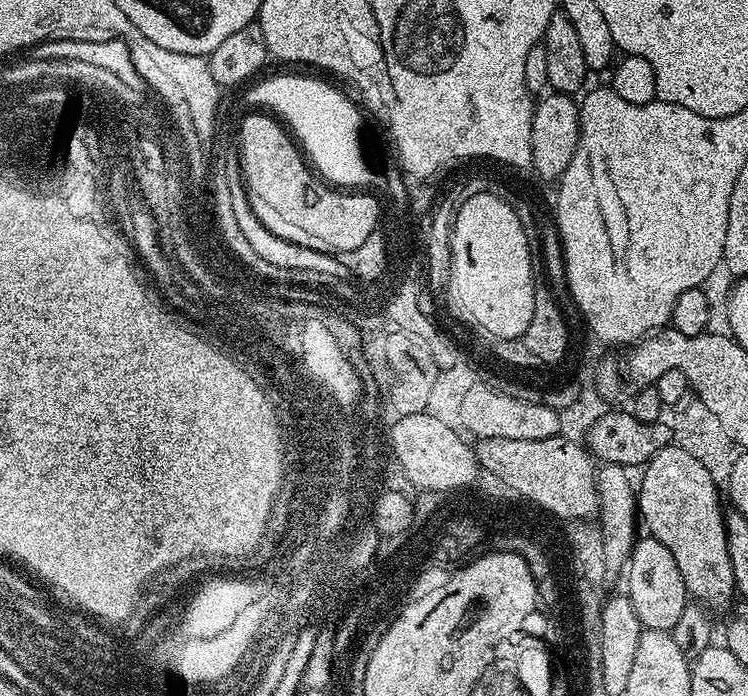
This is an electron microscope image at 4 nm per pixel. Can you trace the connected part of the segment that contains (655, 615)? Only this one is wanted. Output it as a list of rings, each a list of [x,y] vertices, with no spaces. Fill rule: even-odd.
[[[644,534],[635,541],[628,555],[626,572],[628,570],[628,601],[634,606],[634,614],[638,614],[641,629],[662,630],[671,632],[678,623],[682,610],[690,603],[686,590],[686,582],[682,582],[682,573],[678,570],[678,562],[674,562],[674,554],[658,538]]]

